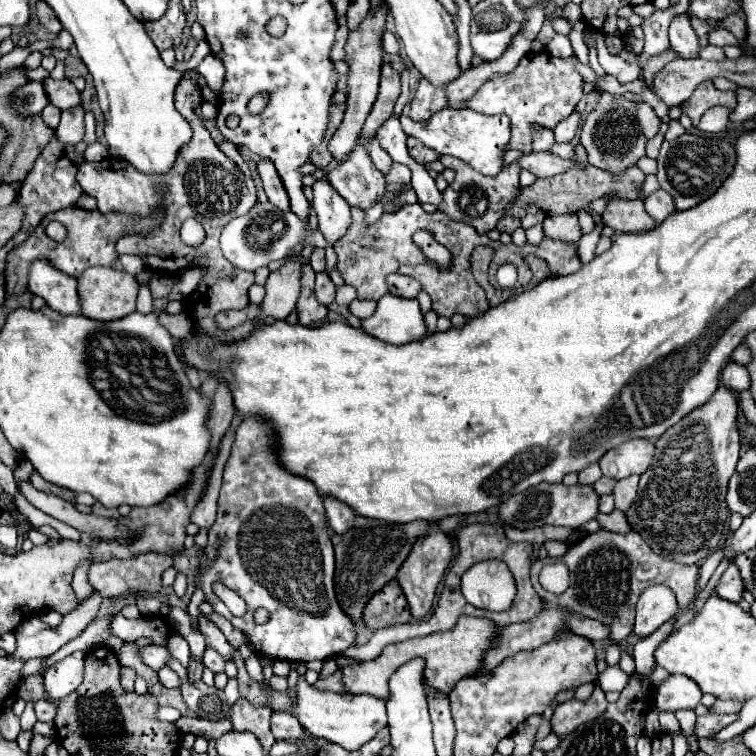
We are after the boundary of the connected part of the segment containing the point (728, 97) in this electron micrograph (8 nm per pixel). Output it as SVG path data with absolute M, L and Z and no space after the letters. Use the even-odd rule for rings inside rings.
M706 80L706 82L702 82L702 84L696 88L692 100L686 102L686 104L682 104L682 110L690 116L692 124L696 126L696 124L700 122L702 114L704 114L708 108L716 106L716 104L724 104L726 108L734 110L734 108L736 108L736 92L716 90L714 84L712 84L710 80Z

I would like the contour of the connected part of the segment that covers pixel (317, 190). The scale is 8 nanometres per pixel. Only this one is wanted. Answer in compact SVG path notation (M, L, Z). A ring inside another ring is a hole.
M324 178L316 180L312 188L314 188L312 208L318 214L320 232L324 234L328 244L334 244L348 232L352 224L350 204L342 196L338 196L338 192Z

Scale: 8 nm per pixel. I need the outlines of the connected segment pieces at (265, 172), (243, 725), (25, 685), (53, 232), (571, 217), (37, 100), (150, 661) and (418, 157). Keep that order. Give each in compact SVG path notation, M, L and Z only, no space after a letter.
M260 160L258 162L258 174L262 178L264 184L264 192L268 196L268 200L280 208L282 212L288 212L288 196L284 196L284 188L280 188L280 178L276 176L276 168L272 168L270 160Z
M240 698L232 712L228 714L228 720L234 722L236 730L248 730L256 738L260 738L264 750L270 750L274 744L274 736L270 732L270 714L272 710L266 706L252 706L244 698Z
M28 676L24 678L18 688L16 688L16 696L22 700L42 700L46 696L44 690L44 678L42 676Z
M50 222L50 224L46 226L46 234L48 234L52 240L62 242L62 240L66 238L66 228L64 228L64 224L60 224L60 222Z
M548 214L544 220L544 236L562 240L562 242L578 242L582 238L578 216L576 214Z
M28 82L24 88L20 88L14 96L12 96L12 104L18 112L22 112L24 116L32 116L32 114L40 114L44 110L44 106L48 106L48 96L44 90L42 82Z
M152 644L152 646L146 646L146 648L140 648L140 656L142 656L142 660L144 660L144 664L148 664L152 670L160 670L160 668L164 668L166 664L168 664L168 660L170 660L170 652L168 652L168 648L166 646L156 646L156 644Z
M408 138L408 150L410 150L410 156L412 156L416 162L420 162L420 164L424 164L424 162L434 162L434 160L440 158L438 152L434 152L432 148L420 144L420 140L416 140L416 138Z

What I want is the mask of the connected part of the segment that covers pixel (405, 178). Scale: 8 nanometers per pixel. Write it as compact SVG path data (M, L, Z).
M394 164L392 172L386 176L388 184L400 184L400 186L408 186L410 184L410 170L402 164Z

